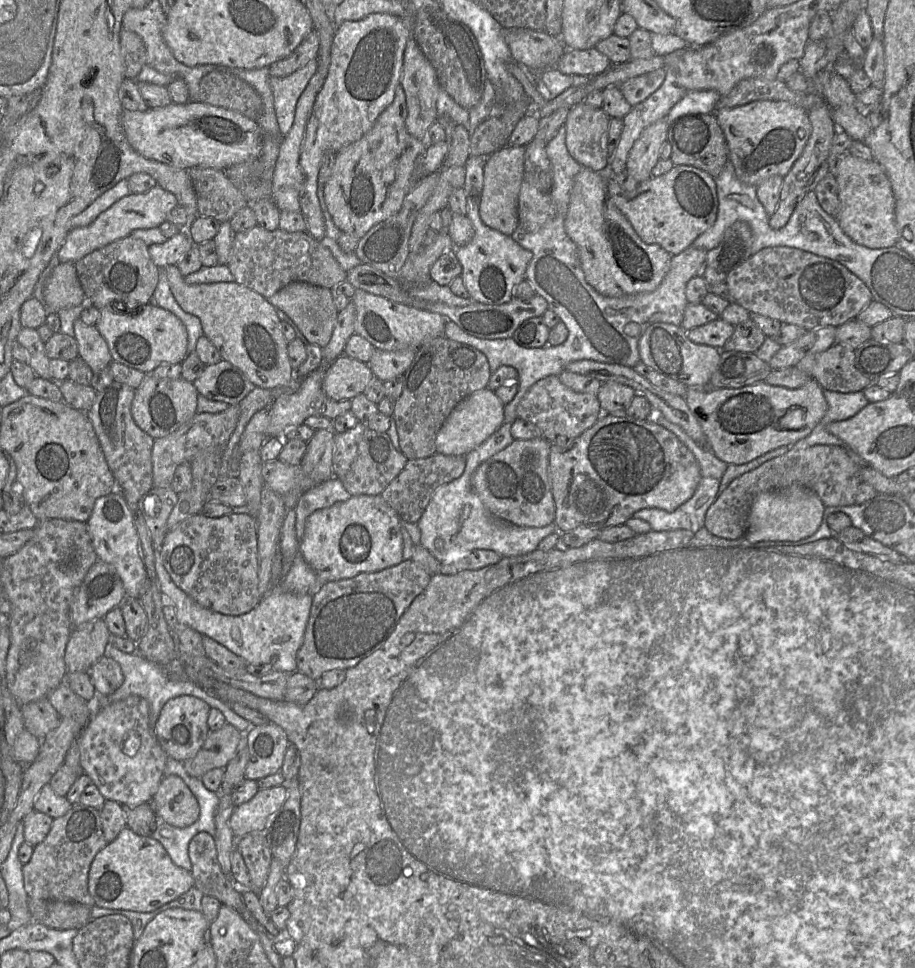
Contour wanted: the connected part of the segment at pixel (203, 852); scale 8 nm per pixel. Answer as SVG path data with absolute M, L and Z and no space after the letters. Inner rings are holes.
M204 831L197 833L189 842L188 855L195 886L204 895L213 896L236 910L258 935L271 934L244 907L241 890L222 872L213 836Z

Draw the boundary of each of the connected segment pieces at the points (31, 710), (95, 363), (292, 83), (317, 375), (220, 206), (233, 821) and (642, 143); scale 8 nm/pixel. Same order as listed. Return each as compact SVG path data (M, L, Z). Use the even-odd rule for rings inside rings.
M48 697L29 702L21 706L24 729L39 740L43 740L49 732L57 728L60 716L50 703Z
M76 319L74 338L78 345L78 357L86 362L93 374L102 371L112 361L107 342L95 325Z
M313 59L304 67L285 77L269 78L269 85L273 93L274 109L282 135L291 129L296 104L318 68L318 59Z
M321 366L303 379L300 379L295 390L277 394L269 406L270 422L266 430L266 438L283 438L284 433L289 427L303 424L304 420L310 416L320 415L334 420L339 415L350 410L351 400L333 400L323 391L322 380L326 368Z
M201 166L187 170L196 192L199 216L213 217L223 223L249 205L224 170Z
M281 784L259 789L251 799L235 806L229 820L235 838L250 832L261 832L267 818L282 806L286 797L286 785Z
M662 118L648 126L629 151L626 172L638 183L648 180L660 159L660 150L667 141L670 124Z

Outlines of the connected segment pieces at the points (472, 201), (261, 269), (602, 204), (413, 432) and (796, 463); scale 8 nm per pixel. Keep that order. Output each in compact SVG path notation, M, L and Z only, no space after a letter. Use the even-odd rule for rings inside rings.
M470 155L465 164L463 189L467 201L467 217L474 228L474 236L466 245L455 248L462 266L461 277L468 296L475 302L499 305L513 298L514 287L524 278L532 252L520 246L511 236L486 226L479 215L479 203L483 189L484 162L486 157Z
M258 225L236 233L227 266L236 283L265 298L295 281L330 289L347 280L347 271L341 267L331 251L307 231L287 232L280 228L269 231Z
M581 168L574 178L565 231L579 250L585 279L599 294L622 297L652 292L670 269L672 255L657 244L645 243L607 194L607 179L599 171Z
M444 335L422 344L403 374L403 389L395 401L395 422L400 451L408 460L436 453L436 437L454 408L475 391L488 387L492 372L488 359L478 349Z
M816 444L807 448L792 446L785 454L772 458L733 479L723 491L718 492L706 512L704 527L711 534L721 538L744 537L754 498L760 493L783 490L792 485L800 485L814 492L826 507L856 504L855 495L861 483L860 467L842 446L826 444Z

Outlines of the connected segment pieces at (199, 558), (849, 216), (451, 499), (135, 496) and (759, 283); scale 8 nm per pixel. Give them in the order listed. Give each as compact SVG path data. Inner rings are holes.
M245 513L220 517L194 514L168 530L160 548L164 567L173 582L198 604L225 615L241 615L251 611L262 600L259 591L259 553L256 518Z
M848 152L833 163L832 173L838 186L837 221L843 232L856 243L868 248L895 246L898 230L895 221L895 199L890 181L876 160L864 160Z
M503 423L493 435L465 455L464 472L458 478L435 489L418 520L420 545L429 550L441 563L458 561L477 549L494 550L503 557L524 555L539 549L538 545L544 538L557 532L554 522L544 527L523 527L494 515L471 487L471 478L478 466L514 441L510 432L511 425L512 423ZM437 538L443 539L442 547L436 545Z
M113 381L106 389L96 392L96 398L86 412L116 481L116 490L124 495L129 507L153 487L151 452L155 439L141 430L132 417L134 393L135 389L130 386Z
M789 246L766 247L757 251L727 273L725 284L730 301L741 305L751 315L777 319L807 331L823 326L838 327L857 318L873 300L865 283L840 262Z

